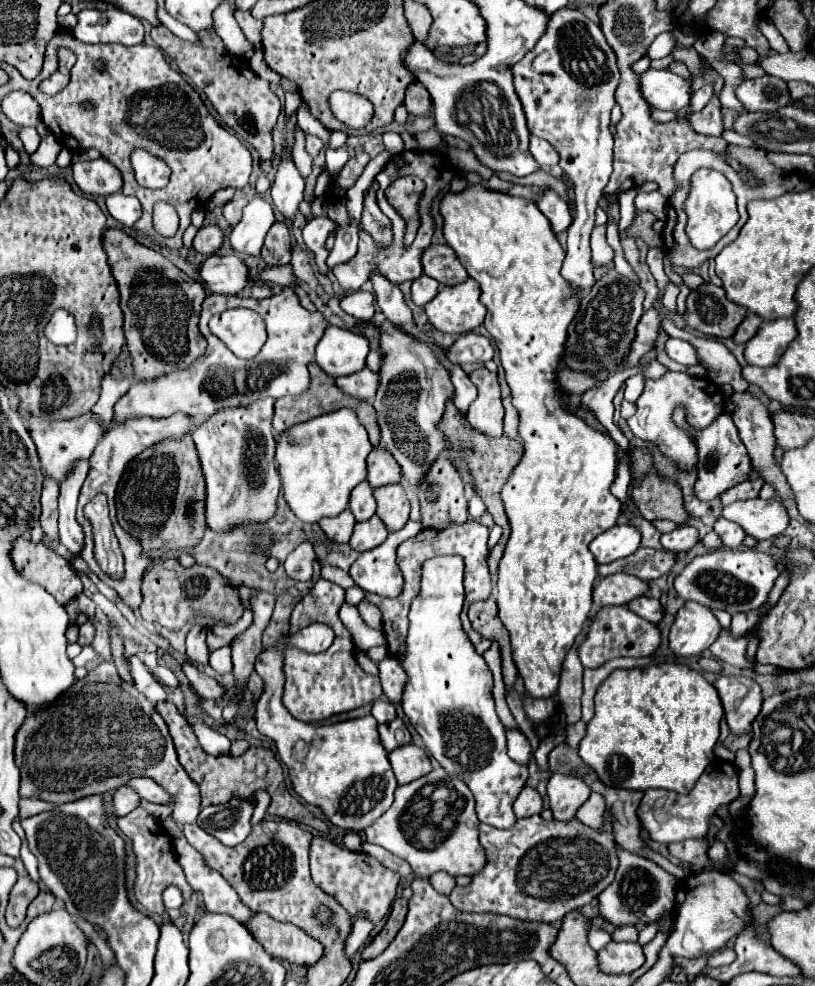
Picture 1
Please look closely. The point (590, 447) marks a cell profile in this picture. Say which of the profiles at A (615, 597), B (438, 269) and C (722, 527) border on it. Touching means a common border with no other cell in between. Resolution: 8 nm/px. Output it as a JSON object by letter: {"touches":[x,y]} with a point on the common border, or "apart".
{"A":{"touches":[591,595]},"B":{"touches":[458,259]},"C":"apart"}

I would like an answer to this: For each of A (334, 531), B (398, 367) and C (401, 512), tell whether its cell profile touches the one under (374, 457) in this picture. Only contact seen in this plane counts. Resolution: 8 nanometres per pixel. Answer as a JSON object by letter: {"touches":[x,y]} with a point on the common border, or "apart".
{"A":"apart","B":{"touches":[393,457]},"C":{"touches":[386,484]}}

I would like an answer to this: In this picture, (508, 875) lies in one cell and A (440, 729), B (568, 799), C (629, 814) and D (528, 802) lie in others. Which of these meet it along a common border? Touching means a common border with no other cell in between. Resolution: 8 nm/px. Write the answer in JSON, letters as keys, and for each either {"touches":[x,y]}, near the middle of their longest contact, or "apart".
{"A":{"touches":[497,826]},"B":{"touches":[564,822]},"C":{"touches":[611,826]},"D":{"touches":[528,816]}}

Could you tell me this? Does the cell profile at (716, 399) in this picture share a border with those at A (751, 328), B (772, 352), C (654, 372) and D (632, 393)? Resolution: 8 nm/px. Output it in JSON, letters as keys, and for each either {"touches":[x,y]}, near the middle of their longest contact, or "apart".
{"A":"apart","B":"apart","C":{"touches":[659,378]},"D":{"touches":[642,391]}}

